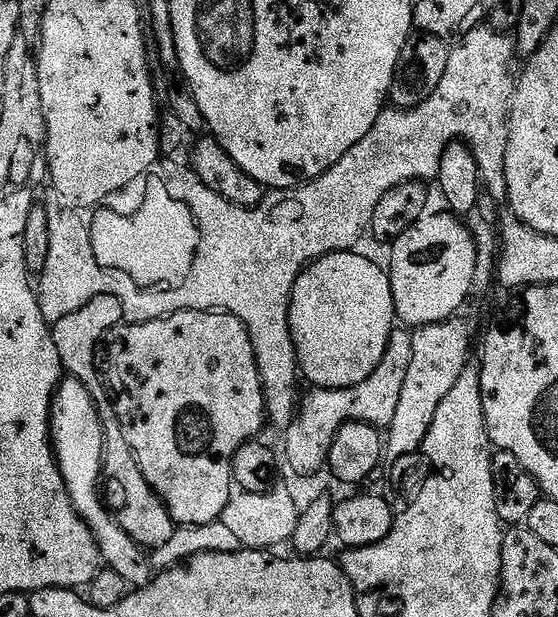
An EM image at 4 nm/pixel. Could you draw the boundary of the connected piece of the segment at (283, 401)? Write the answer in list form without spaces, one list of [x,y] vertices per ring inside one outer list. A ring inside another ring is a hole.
[[[480,25],[470,31],[467,36],[461,41],[461,45],[455,45],[450,48],[451,56],[449,57],[449,65],[445,65],[445,77],[441,77],[441,85],[437,85],[432,89],[431,95],[423,103],[417,104],[416,107],[408,107],[406,109],[384,109],[377,117],[377,121],[373,125],[373,129],[369,129],[369,133],[365,133],[365,137],[361,137],[361,141],[357,141],[357,145],[353,145],[353,149],[349,149],[349,153],[345,153],[345,157],[341,157],[341,161],[337,161],[337,165],[330,167],[327,172],[321,177],[311,180],[309,183],[302,184],[290,191],[272,191],[268,190],[264,194],[262,201],[255,207],[238,207],[229,201],[225,201],[225,197],[221,197],[217,193],[213,193],[213,189],[207,187],[207,251],[201,251],[201,265],[195,265],[195,272],[191,274],[191,280],[185,284],[185,289],[181,293],[176,291],[166,291],[163,295],[150,295],[148,291],[135,291],[135,287],[129,287],[128,283],[122,277],[108,277],[103,271],[99,271],[99,267],[95,267],[95,259],[91,259],[91,250],[86,237],[86,232],[83,231],[82,224],[79,219],[75,219],[75,215],[71,214],[69,207],[58,211],[55,207],[48,206],[46,208],[47,220],[49,221],[49,261],[45,261],[45,269],[38,276],[37,279],[37,294],[39,297],[39,308],[41,313],[47,319],[48,324],[54,325],[57,321],[61,321],[61,317],[69,317],[69,313],[73,313],[77,309],[81,309],[81,305],[85,305],[93,297],[98,295],[112,295],[117,297],[117,301],[121,301],[123,306],[123,317],[128,323],[148,323],[154,319],[163,319],[166,315],[172,315],[178,311],[217,311],[226,313],[237,317],[245,325],[245,329],[249,333],[249,341],[253,341],[253,353],[257,357],[257,369],[261,377],[261,389],[263,390],[263,407],[267,411],[266,422],[271,423],[279,429],[286,429],[293,420],[295,420],[295,412],[297,404],[300,402],[300,392],[295,392],[295,386],[301,383],[301,372],[299,370],[299,362],[297,361],[297,353],[293,345],[293,337],[289,329],[289,305],[291,304],[291,290],[297,281],[300,273],[307,268],[308,263],[315,262],[320,259],[322,255],[331,255],[335,251],[350,251],[356,246],[362,235],[370,228],[371,218],[373,217],[373,209],[377,209],[377,201],[381,201],[381,197],[385,197],[385,193],[389,193],[389,189],[393,189],[402,183],[413,183],[416,181],[434,180],[439,174],[439,166],[441,165],[441,157],[449,144],[456,141],[466,143],[477,165],[479,166],[479,178],[482,186],[492,195],[493,198],[499,201],[506,200],[507,197],[507,182],[505,181],[505,149],[509,141],[509,129],[507,128],[507,121],[511,113],[511,93],[513,90],[513,71],[511,75],[511,62],[517,59],[517,52],[515,49],[514,38],[510,34],[496,34],[488,25]]]

